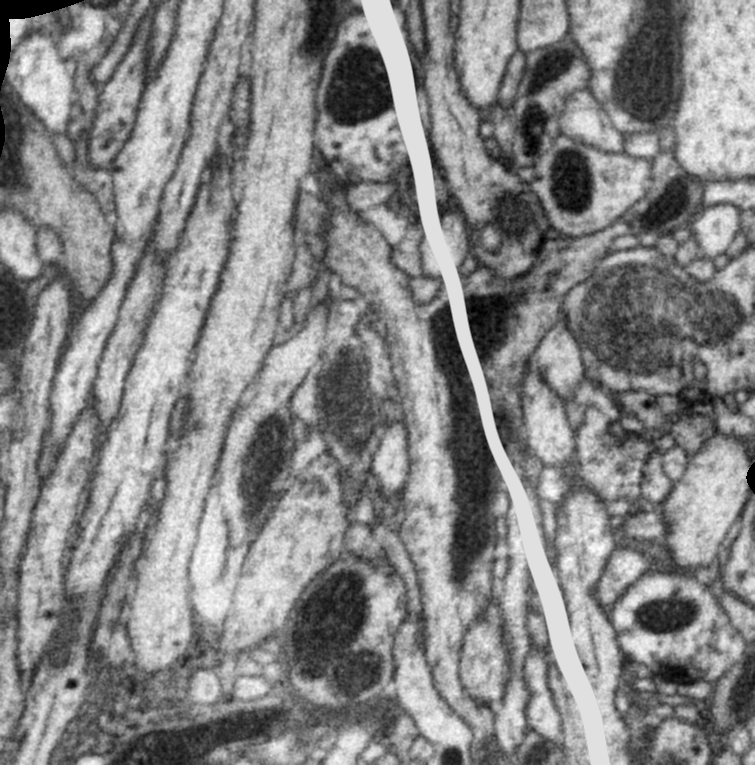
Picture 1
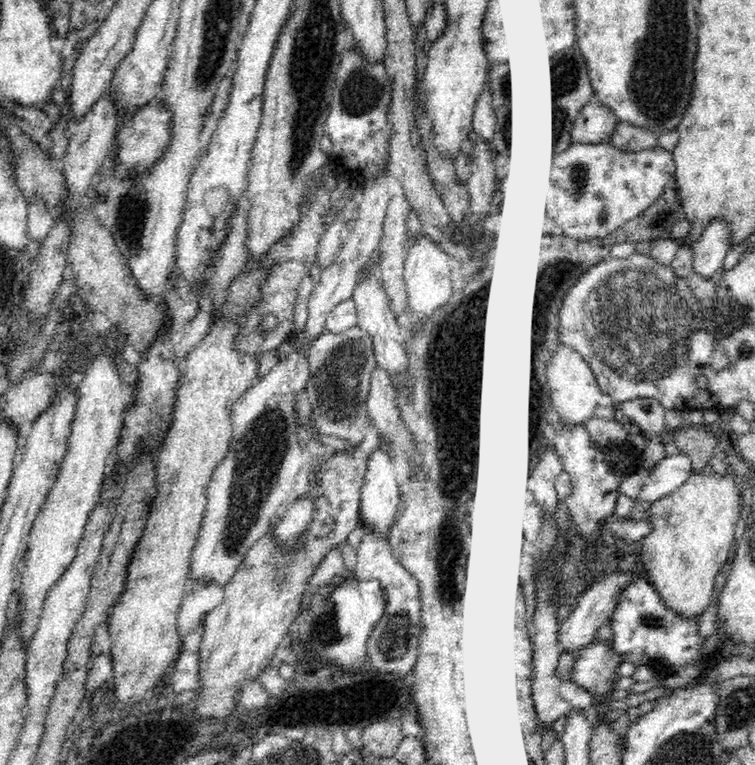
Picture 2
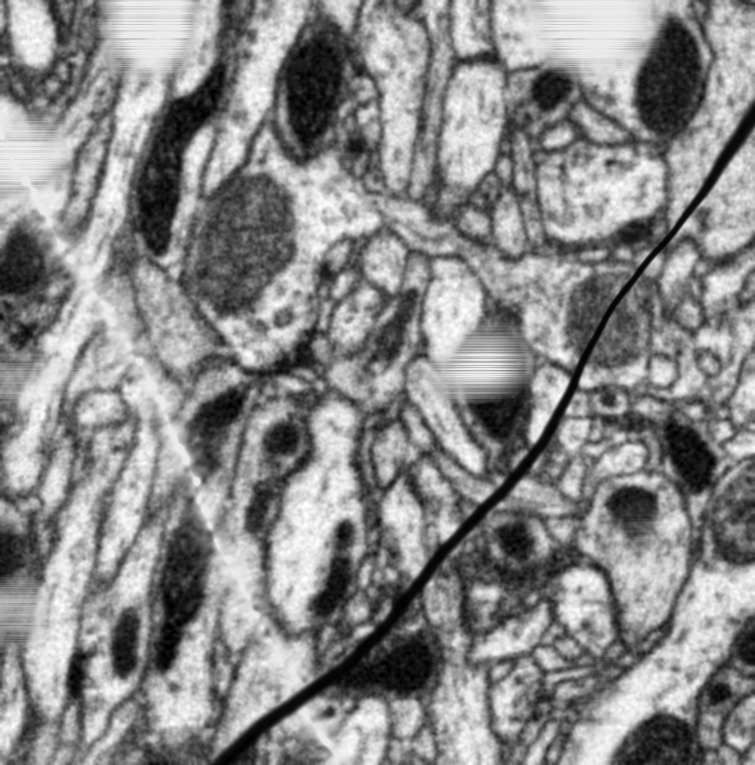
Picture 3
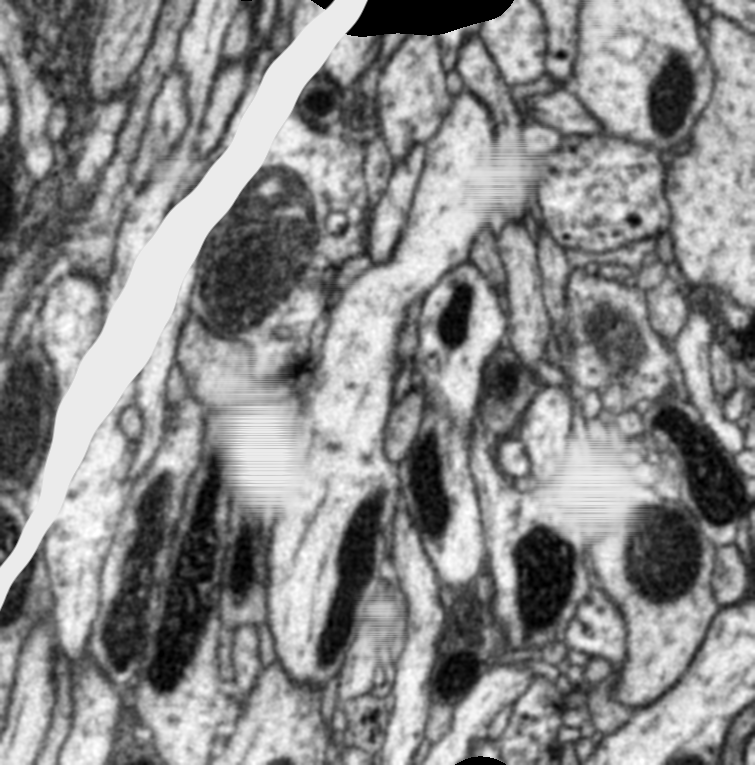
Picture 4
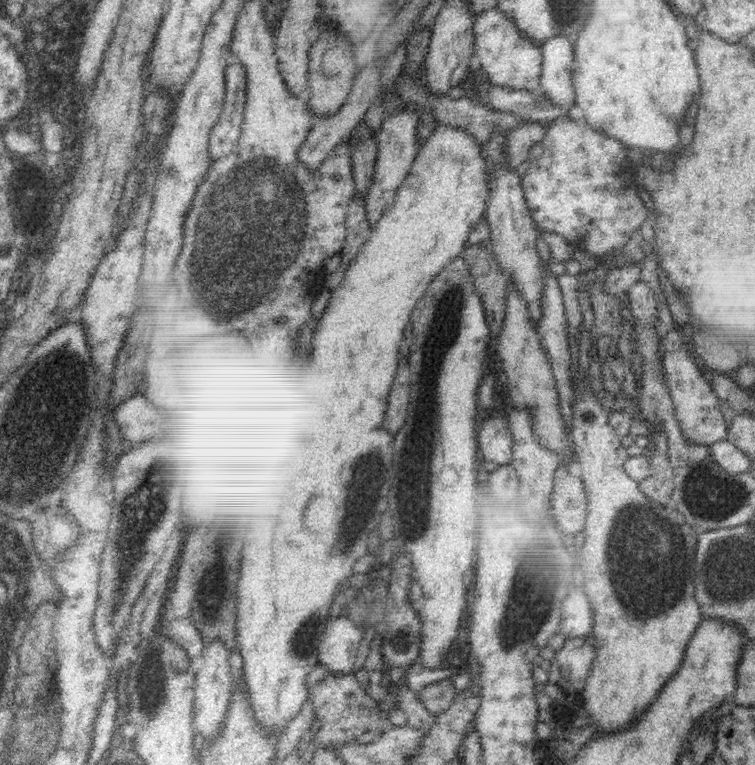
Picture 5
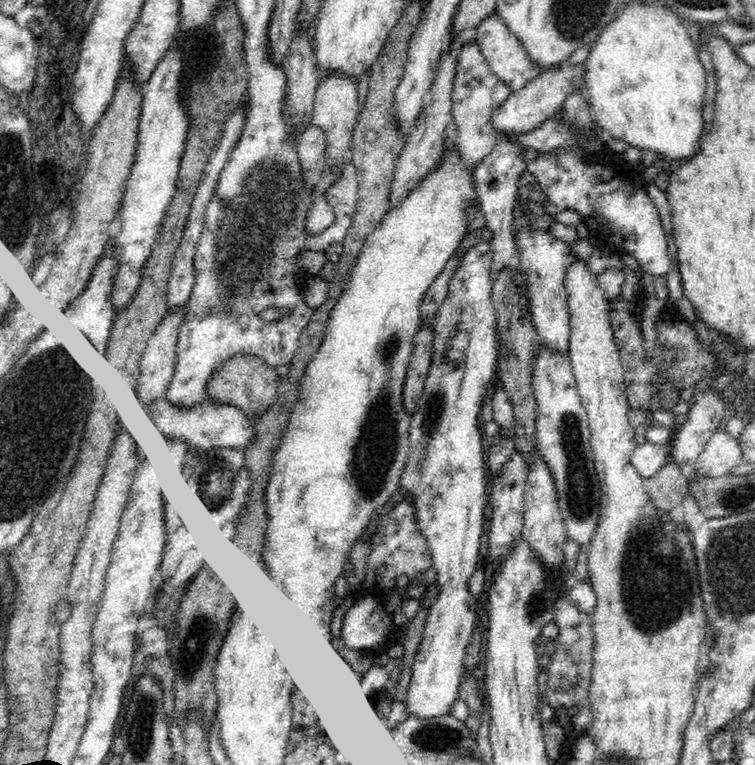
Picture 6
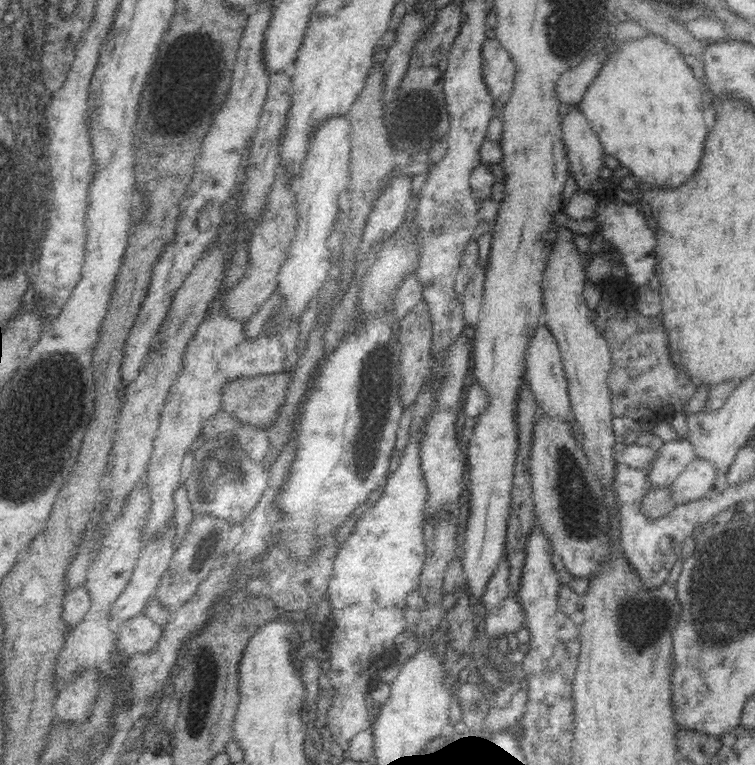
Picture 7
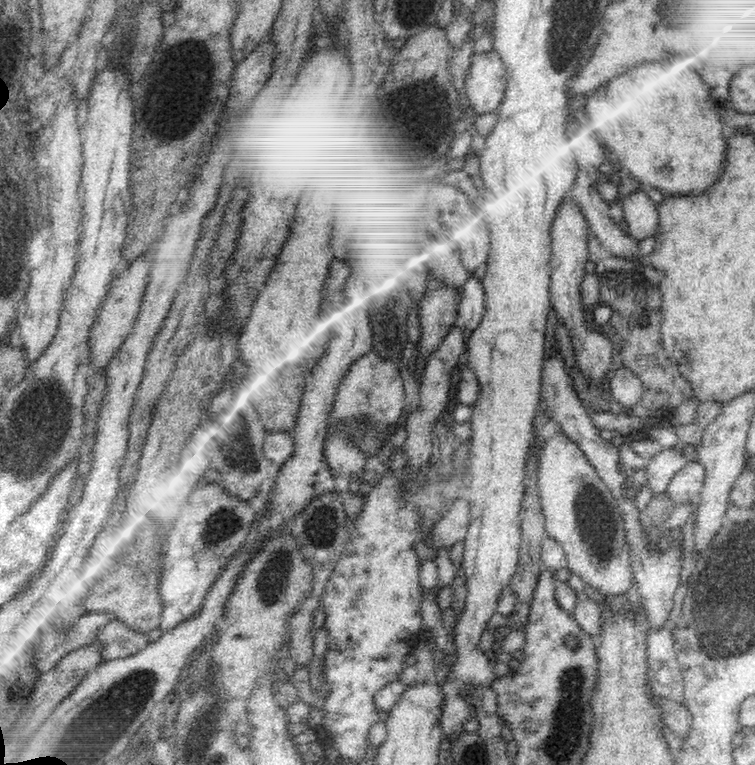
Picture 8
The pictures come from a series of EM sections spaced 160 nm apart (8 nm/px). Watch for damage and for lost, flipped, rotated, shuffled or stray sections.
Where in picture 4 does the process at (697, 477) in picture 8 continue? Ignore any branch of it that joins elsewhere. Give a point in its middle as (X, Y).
(753, 464)

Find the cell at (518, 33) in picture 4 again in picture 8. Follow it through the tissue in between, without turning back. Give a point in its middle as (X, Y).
(484, 85)

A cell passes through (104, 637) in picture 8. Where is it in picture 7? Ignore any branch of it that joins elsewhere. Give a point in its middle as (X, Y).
(137, 636)

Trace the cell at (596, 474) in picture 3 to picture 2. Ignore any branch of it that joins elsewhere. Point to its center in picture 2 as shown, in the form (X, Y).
(668, 477)

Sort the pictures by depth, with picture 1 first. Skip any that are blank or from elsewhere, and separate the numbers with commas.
1, 2, 3, 4, 5, 6, 7, 8

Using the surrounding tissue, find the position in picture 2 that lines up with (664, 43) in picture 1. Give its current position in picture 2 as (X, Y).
(671, 44)

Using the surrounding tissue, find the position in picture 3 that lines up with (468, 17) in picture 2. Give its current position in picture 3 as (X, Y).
(492, 16)

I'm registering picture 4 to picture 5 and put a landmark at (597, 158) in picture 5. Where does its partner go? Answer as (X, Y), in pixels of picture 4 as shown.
(607, 164)

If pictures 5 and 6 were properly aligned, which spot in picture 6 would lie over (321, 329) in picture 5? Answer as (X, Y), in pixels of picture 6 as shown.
(330, 322)

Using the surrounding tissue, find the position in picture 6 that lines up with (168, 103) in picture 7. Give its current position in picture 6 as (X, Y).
(183, 91)

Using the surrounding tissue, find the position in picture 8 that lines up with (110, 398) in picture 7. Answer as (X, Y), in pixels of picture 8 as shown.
(105, 402)

